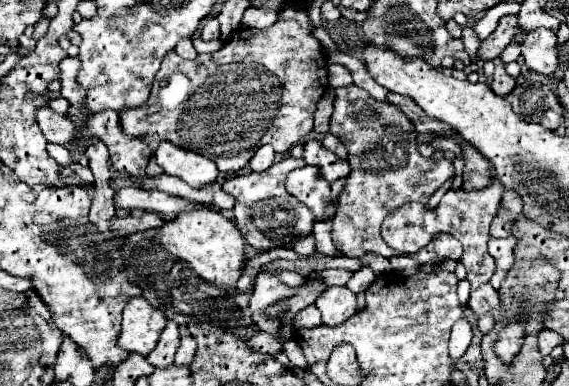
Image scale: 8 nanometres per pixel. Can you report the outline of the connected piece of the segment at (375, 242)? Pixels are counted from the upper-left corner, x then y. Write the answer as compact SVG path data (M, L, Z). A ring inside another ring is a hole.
M357 85L347 87L335 87L331 89L335 93L333 99L333 117L331 117L331 133L337 135L347 151L349 151L349 165L351 173L347 177L347 185L339 195L339 207L333 217L333 243L341 255L347 257L361 257L365 251L393 257L395 249L391 249L383 237L381 237L381 223L391 211L397 211L399 207L407 203L427 203L429 197L455 173L455 167L451 161L431 161L417 151L417 135L411 121L403 115L399 107L387 103L387 101L375 101L369 97L363 89Z

